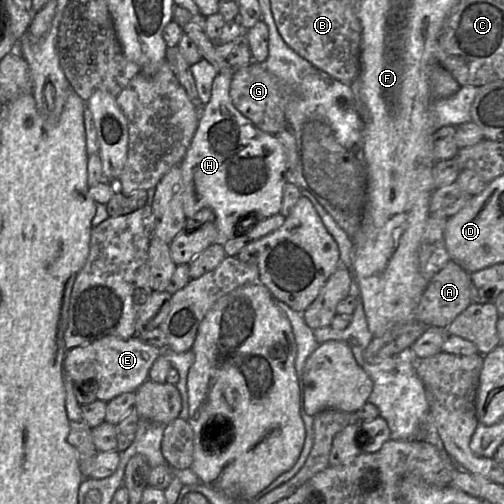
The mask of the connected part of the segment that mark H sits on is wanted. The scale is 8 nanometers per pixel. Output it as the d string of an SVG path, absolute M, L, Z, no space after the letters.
M225 69L218 72L212 83L211 97L200 111L198 128L180 163L183 182L183 211L187 219L202 208L210 208L219 233L219 241L235 237L241 230L259 220L277 215L282 205L283 187L287 182L287 158L283 145L275 135L257 128L233 105L230 97L231 75Z

